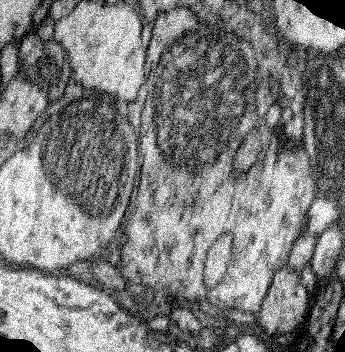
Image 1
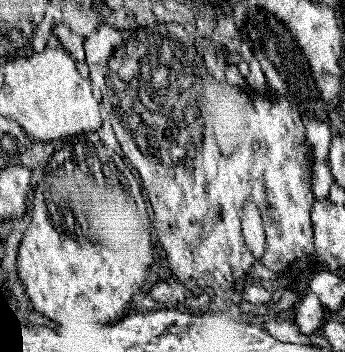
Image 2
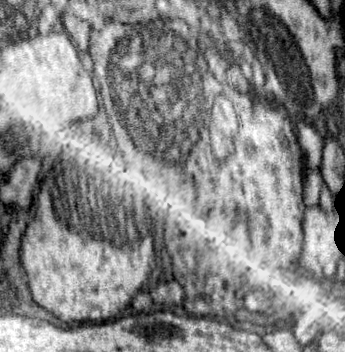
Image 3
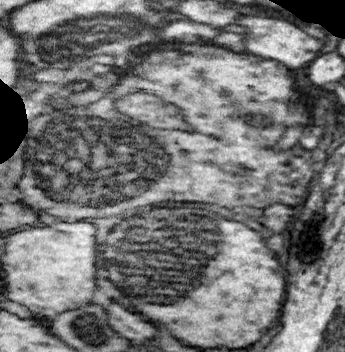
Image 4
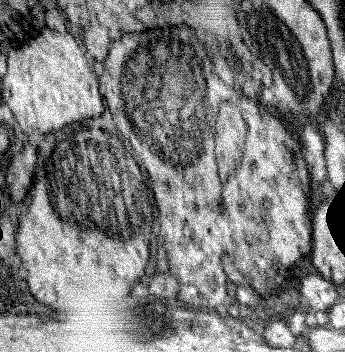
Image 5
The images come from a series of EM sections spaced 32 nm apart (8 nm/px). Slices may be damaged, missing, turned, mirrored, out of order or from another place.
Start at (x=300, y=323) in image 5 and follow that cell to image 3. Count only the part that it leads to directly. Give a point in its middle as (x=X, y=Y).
(x=305, y=329)

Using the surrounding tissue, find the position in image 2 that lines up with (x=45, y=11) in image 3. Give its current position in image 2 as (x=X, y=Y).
(x=40, y=26)

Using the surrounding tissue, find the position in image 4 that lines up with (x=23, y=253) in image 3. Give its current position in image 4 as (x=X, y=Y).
(x=198, y=346)

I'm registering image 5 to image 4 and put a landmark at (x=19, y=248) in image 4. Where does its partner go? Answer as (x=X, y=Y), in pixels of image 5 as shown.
(x=61, y=49)

